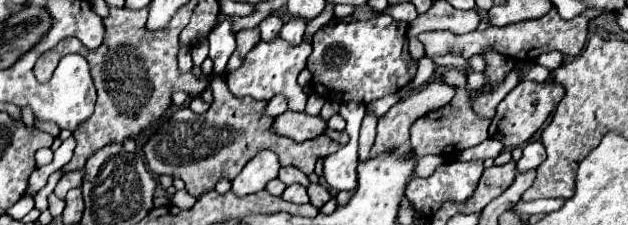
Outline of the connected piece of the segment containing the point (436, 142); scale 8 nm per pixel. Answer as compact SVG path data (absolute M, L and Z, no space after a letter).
M455 68L447 70L443 74L443 84L455 88L455 96L449 104L445 104L439 110L433 110L421 118L417 118L411 126L411 146L417 156L427 156L427 154L439 154L439 156L449 156L449 154L459 154L461 150L469 146L477 146L483 140L487 140L487 128L491 120L483 120L473 112L471 98L481 94L481 90L469 90L467 86L467 76L465 72L459 72Z

